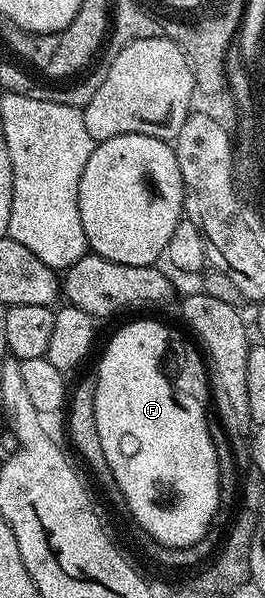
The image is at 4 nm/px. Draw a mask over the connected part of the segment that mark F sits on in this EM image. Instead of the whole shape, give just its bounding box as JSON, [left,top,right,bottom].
[95,321,222,549]

